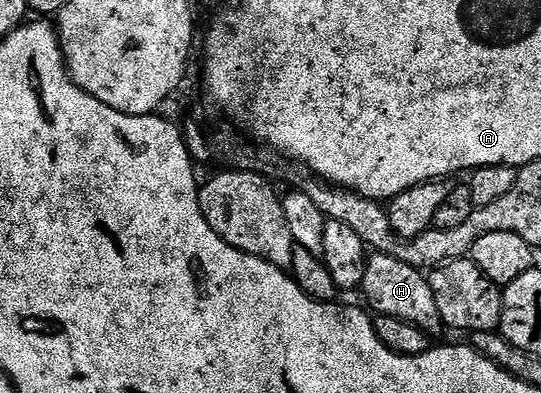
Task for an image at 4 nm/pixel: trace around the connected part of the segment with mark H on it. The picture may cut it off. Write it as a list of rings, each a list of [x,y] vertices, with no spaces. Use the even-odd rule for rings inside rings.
[[[374,252],[366,260],[360,292],[365,293],[369,300],[368,308],[374,314],[403,319],[407,323],[418,325],[424,333],[430,335],[442,332],[439,307],[435,303],[435,291],[431,291],[428,276],[422,270],[403,263],[392,253]]]

